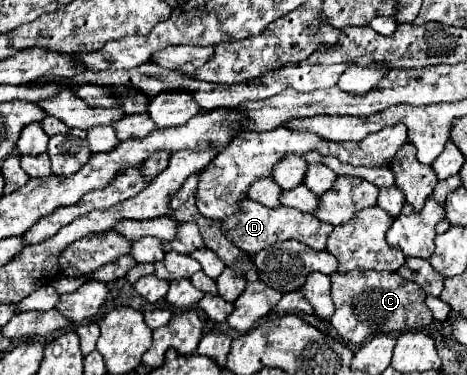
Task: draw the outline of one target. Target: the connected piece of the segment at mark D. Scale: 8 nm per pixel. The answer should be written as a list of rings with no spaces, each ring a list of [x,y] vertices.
[[[245,199],[239,205],[239,213],[235,213],[233,217],[227,217],[223,221],[223,231],[225,231],[225,237],[231,243],[235,243],[239,249],[243,249],[249,255],[255,255],[261,249],[273,245],[275,241],[285,241],[285,239],[301,241],[301,243],[309,245],[311,249],[325,249],[325,243],[327,243],[327,237],[333,231],[333,225],[323,223],[315,215],[301,213],[297,209],[291,209],[291,207],[269,209],[269,207],[259,205],[259,203],[251,201],[251,199]]]

